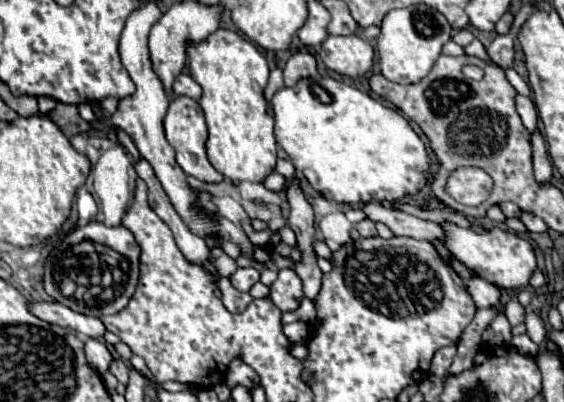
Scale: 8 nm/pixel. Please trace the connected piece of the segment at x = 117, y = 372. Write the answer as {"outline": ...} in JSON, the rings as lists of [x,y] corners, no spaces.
{"outline":[[[112,359],[112,363],[110,363],[110,373],[122,383],[122,385],[126,385],[128,383],[128,367],[126,367],[126,363],[122,361],[122,359]]]}

